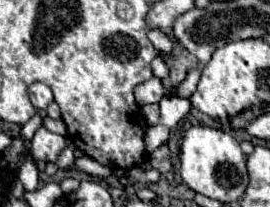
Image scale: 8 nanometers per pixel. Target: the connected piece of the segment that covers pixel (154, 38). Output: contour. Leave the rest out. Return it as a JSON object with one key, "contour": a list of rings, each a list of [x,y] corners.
{"contour":[[[148,31],[148,37],[150,37],[152,45],[154,45],[158,51],[170,53],[170,49],[172,49],[172,43],[170,43],[170,39],[166,39],[166,35],[162,35],[160,31]]]}

